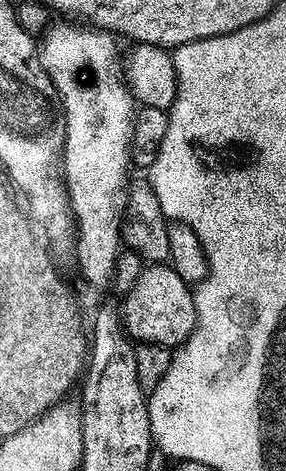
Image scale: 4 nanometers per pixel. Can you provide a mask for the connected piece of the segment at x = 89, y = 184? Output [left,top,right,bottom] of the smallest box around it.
[41,26,137,283]

